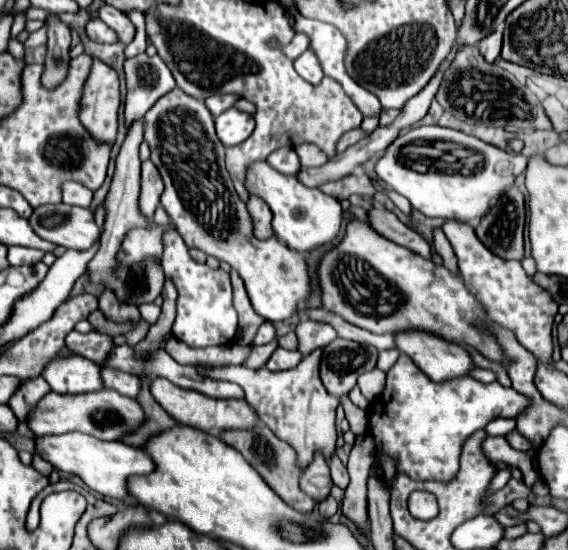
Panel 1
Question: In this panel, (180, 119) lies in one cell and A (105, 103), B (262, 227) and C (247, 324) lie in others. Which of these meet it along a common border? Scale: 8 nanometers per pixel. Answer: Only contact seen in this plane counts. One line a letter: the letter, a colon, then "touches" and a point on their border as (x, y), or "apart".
A: apart
B: touches (253, 225)
C: touches (247, 294)

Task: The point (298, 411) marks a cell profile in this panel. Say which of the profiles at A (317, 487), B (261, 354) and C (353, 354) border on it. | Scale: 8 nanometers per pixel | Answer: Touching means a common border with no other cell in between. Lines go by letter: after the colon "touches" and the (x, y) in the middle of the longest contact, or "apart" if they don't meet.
A: touches (313, 456)
B: touches (253, 368)
C: touches (321, 380)

